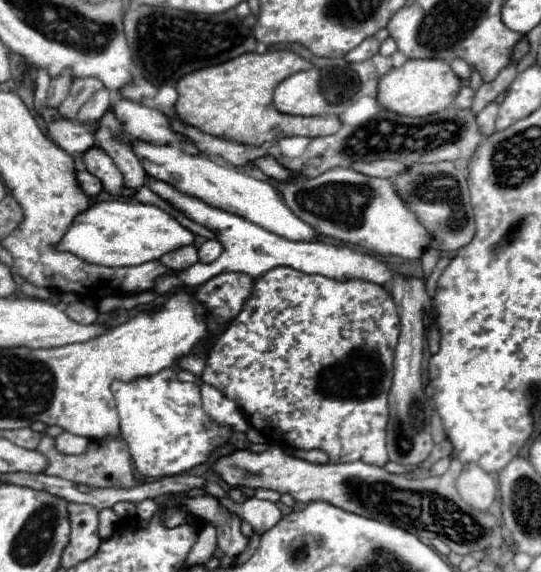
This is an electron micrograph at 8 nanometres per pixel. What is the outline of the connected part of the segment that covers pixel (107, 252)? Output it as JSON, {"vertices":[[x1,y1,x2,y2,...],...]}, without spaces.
{"vertices":[[106,200,94,202,80,212,54,248,76,254,90,264,138,266,158,260,164,252,172,252,172,248,182,248,192,242,192,232,182,228,168,212,152,204,140,204,136,200]]}

